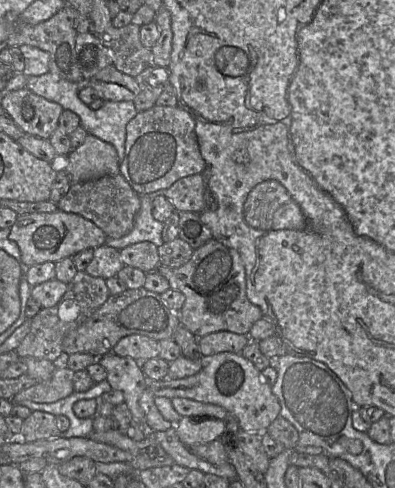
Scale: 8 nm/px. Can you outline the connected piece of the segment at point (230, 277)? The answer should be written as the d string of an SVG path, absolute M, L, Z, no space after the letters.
M212 238L194 250L190 260L181 267L159 266L156 272L165 277L170 288L185 296L185 303L178 313L180 324L184 325L197 338L219 331L229 331L248 335L253 324L263 318L261 309L252 304L246 295L246 271L238 251L228 248Z

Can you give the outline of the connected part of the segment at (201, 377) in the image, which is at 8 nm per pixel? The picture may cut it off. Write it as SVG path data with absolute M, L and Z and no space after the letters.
M222 352L205 359L202 370L193 376L181 379L167 377L162 380L147 378L147 388L156 397L188 398L221 406L236 418L244 431L262 435L267 433L269 425L280 416L281 406L272 392L272 387L261 376L261 372L241 354Z

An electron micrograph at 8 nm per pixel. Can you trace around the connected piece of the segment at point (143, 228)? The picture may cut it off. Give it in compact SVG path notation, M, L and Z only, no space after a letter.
M140 195L141 207L137 213L132 230L121 238L107 238L105 245L122 250L138 242L149 241L157 247L164 244L162 239L163 222L152 215L152 201L148 196Z

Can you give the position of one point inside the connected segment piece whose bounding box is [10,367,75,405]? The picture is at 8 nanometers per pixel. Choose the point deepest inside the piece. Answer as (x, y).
(61, 384)

